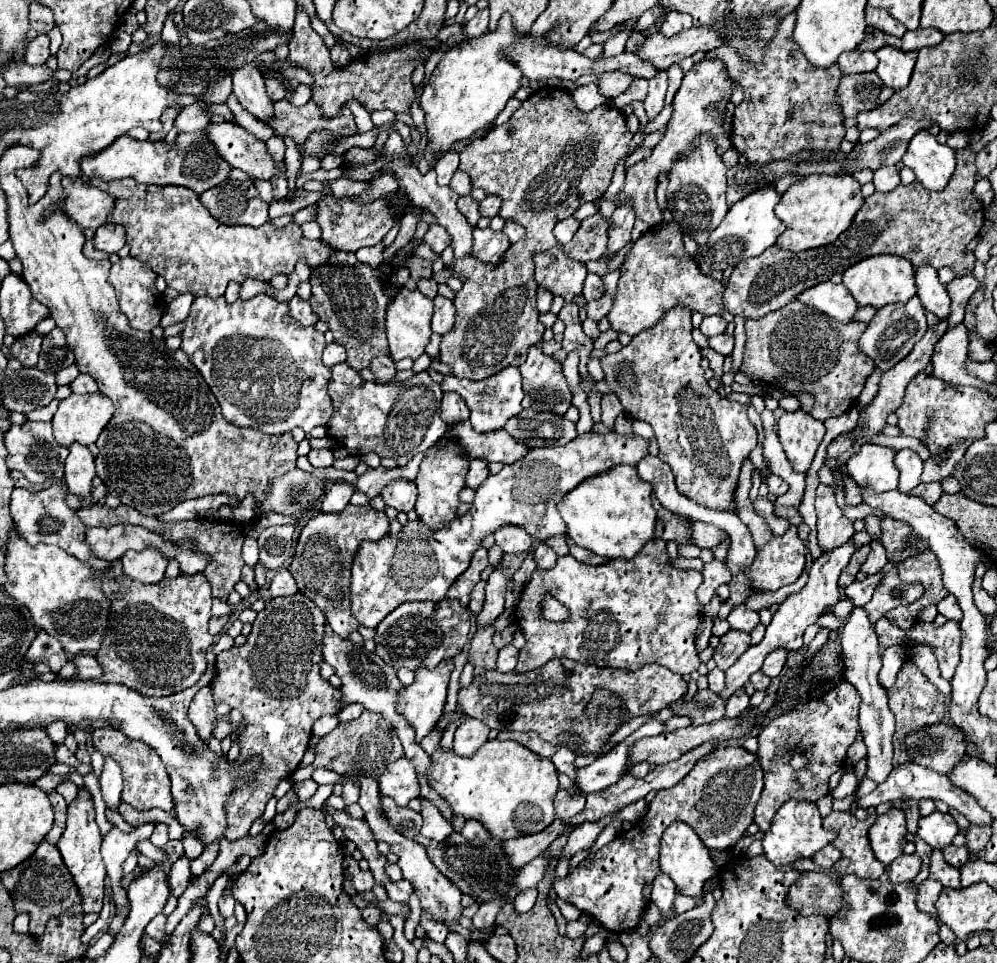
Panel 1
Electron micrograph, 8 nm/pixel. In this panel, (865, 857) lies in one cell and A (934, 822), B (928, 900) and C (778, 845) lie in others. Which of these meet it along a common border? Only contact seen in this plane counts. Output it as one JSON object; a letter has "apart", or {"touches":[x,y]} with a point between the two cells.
{"A":"apart","B":"apart","C":{"touches":[830,828]}}

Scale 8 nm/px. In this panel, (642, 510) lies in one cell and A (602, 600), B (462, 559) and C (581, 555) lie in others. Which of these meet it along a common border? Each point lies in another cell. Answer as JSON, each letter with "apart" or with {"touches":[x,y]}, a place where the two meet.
{"A":{"touches":[633,556]},"B":{"touches":[581,484]},"C":{"touches":[586,548]}}

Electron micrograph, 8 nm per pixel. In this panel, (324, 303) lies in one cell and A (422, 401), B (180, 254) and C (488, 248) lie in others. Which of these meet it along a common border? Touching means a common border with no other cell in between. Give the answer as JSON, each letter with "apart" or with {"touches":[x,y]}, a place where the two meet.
{"A":{"touches":[351,366]},"B":{"touches":[326,263]},"C":"apart"}

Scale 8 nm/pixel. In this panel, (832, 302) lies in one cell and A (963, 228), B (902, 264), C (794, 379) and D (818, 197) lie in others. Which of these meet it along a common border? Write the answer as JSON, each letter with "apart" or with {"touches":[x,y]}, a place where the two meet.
{"A":{"touches":[812,286]},"B":{"touches":[850,293]},"C":{"touches":[823,312]},"D":"apart"}

